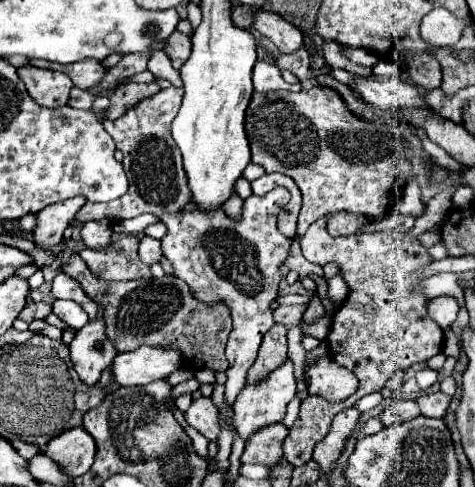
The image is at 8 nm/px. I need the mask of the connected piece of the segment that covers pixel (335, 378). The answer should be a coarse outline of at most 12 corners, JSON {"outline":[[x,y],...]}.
{"outline":[[329,356],[308,367],[310,395],[329,401],[347,399],[357,377]]}

